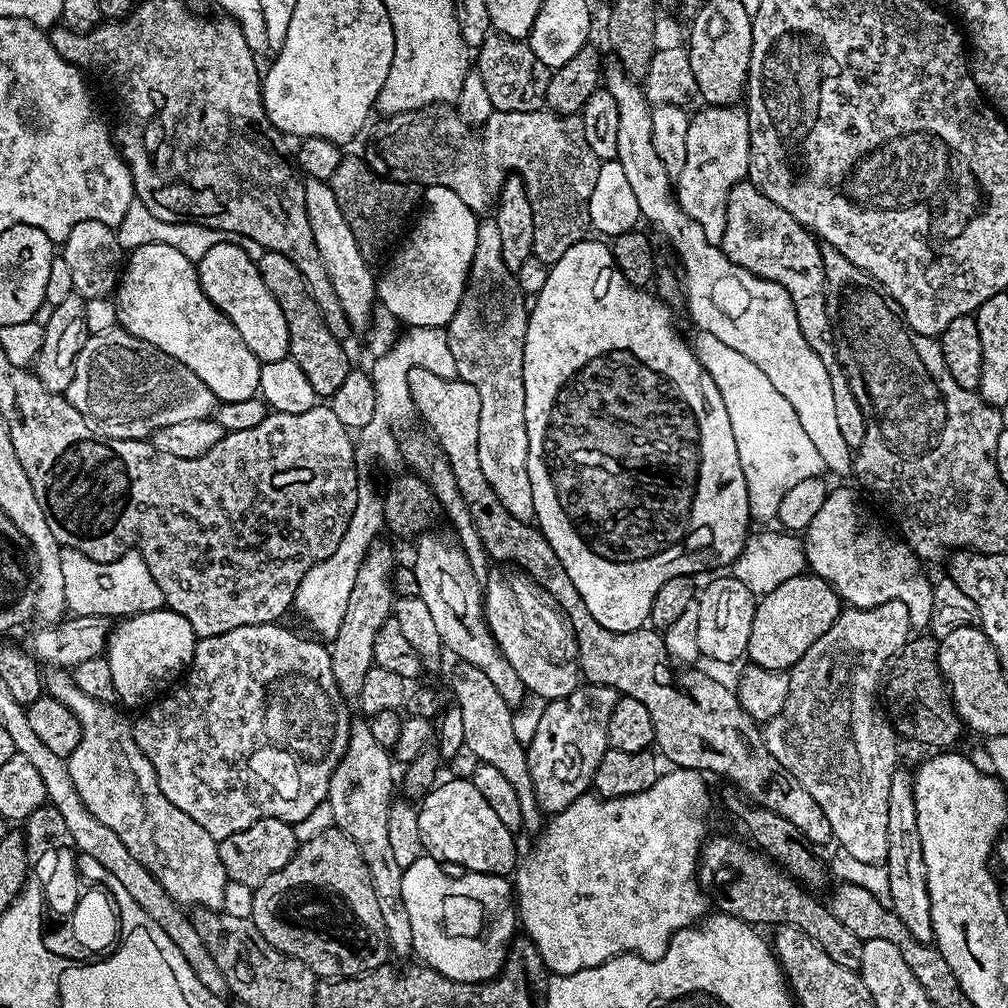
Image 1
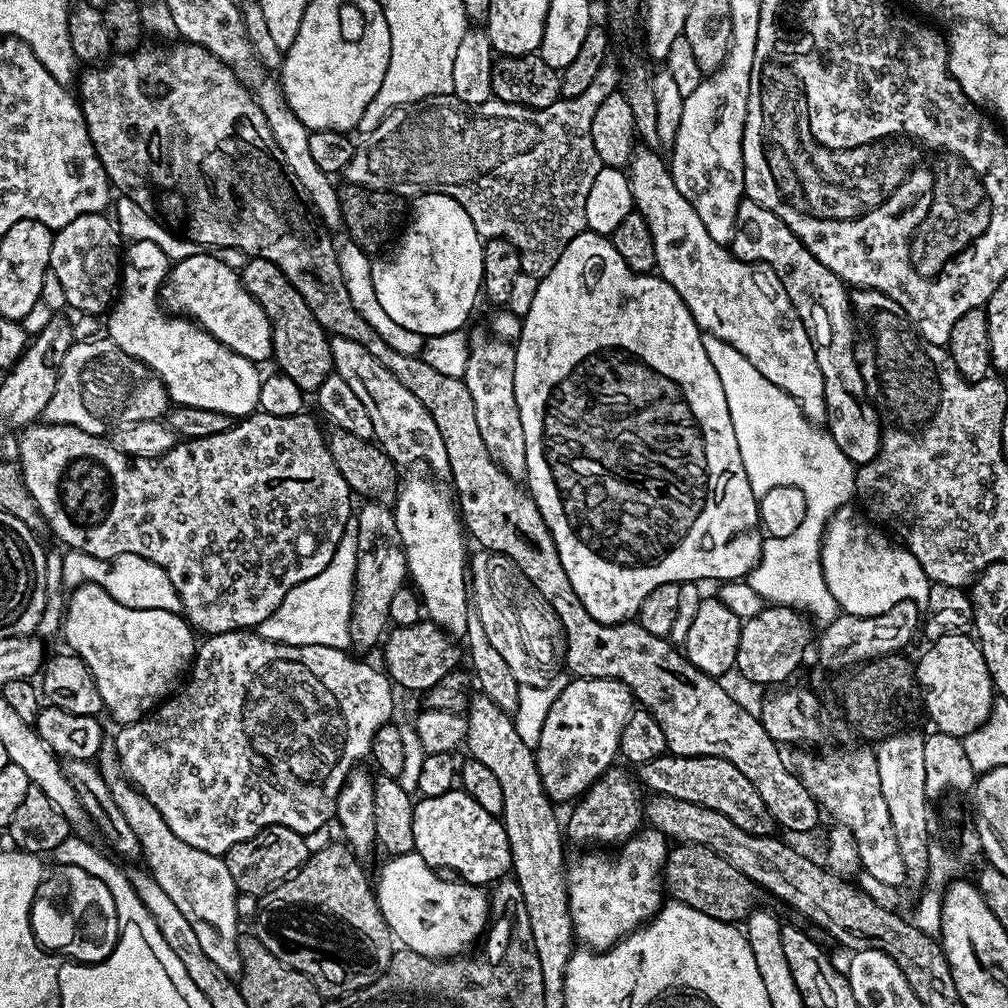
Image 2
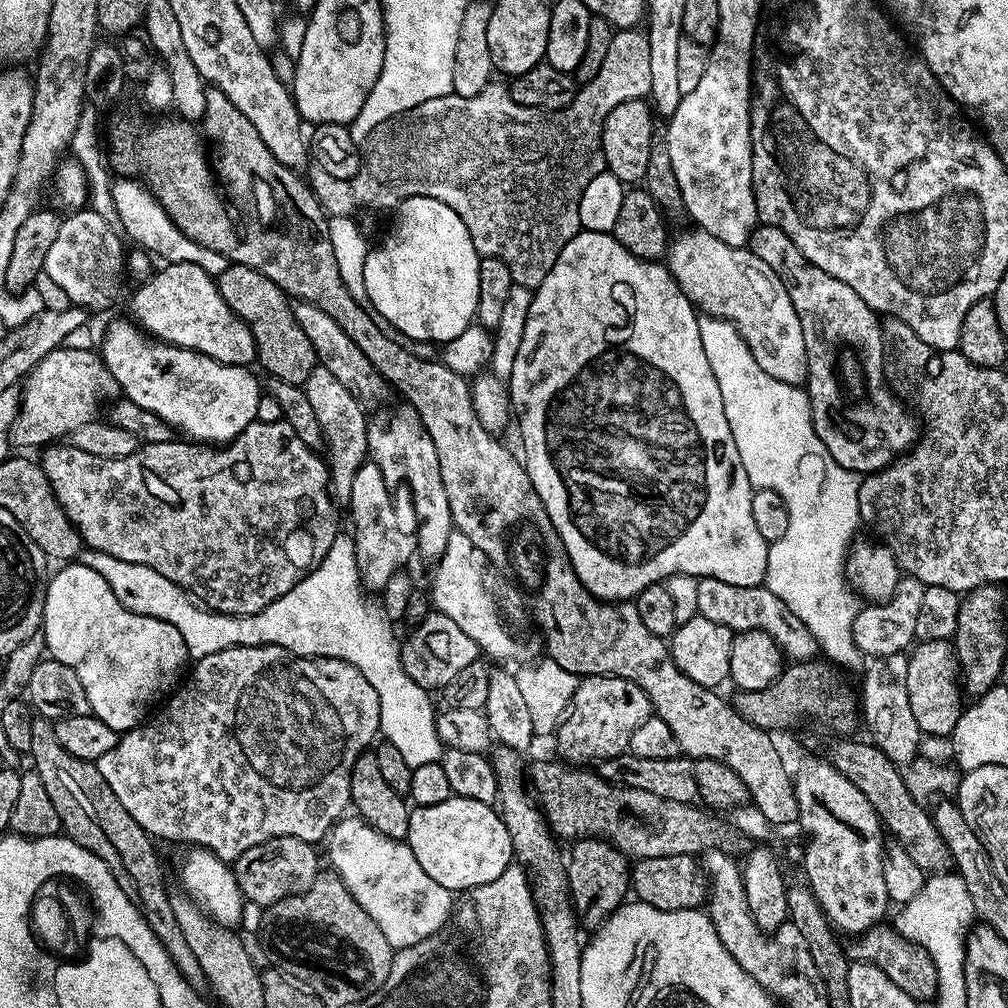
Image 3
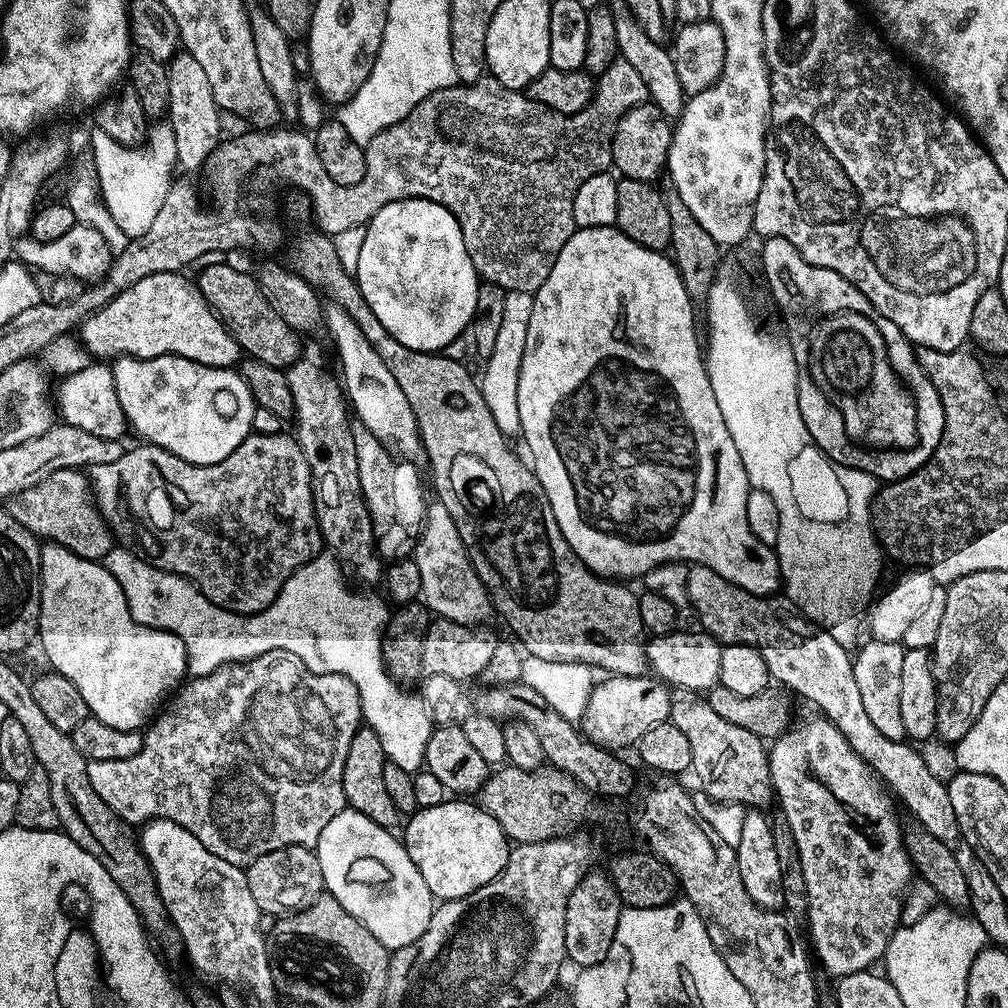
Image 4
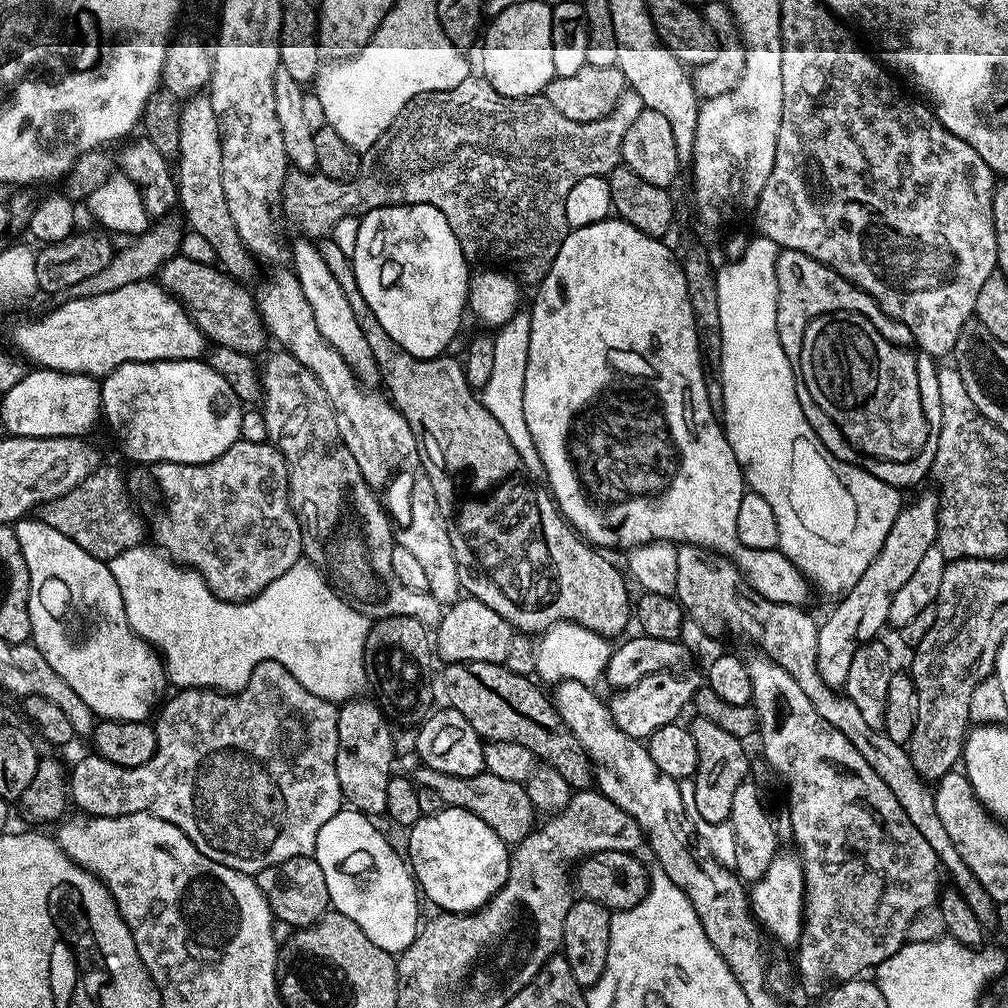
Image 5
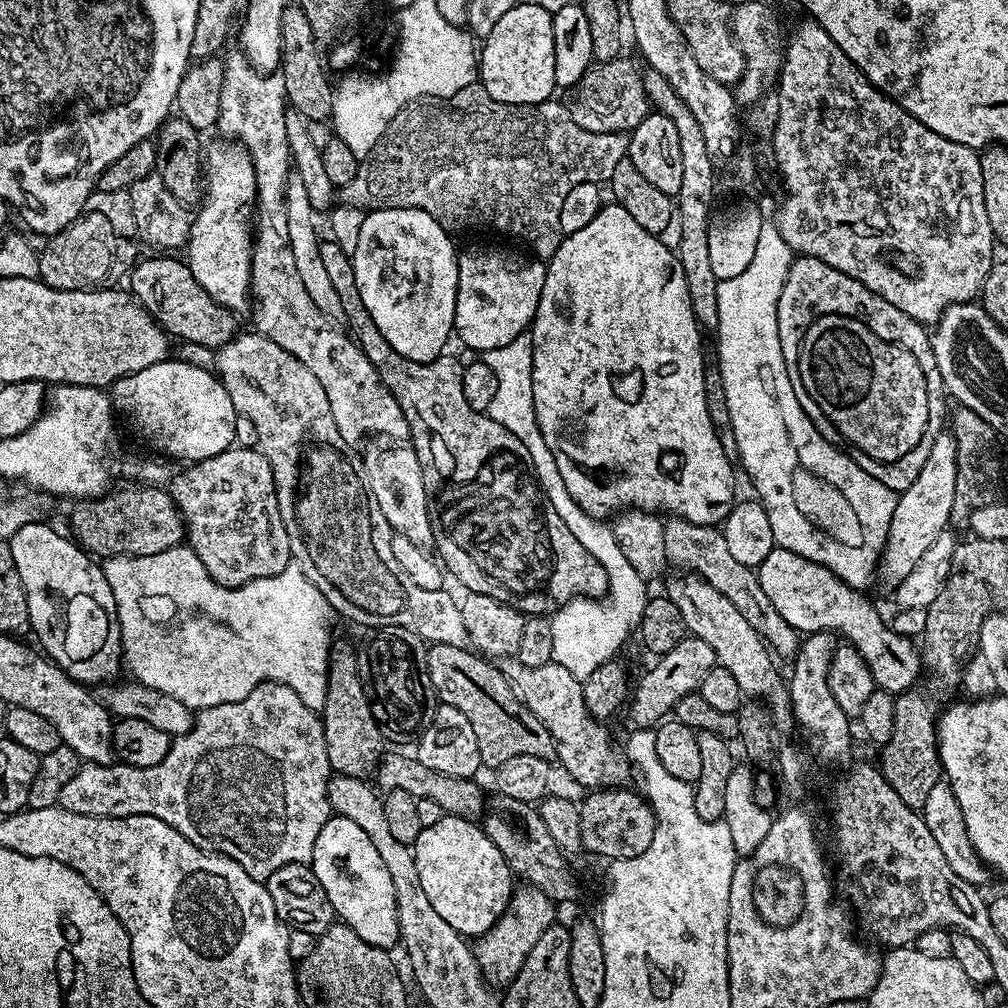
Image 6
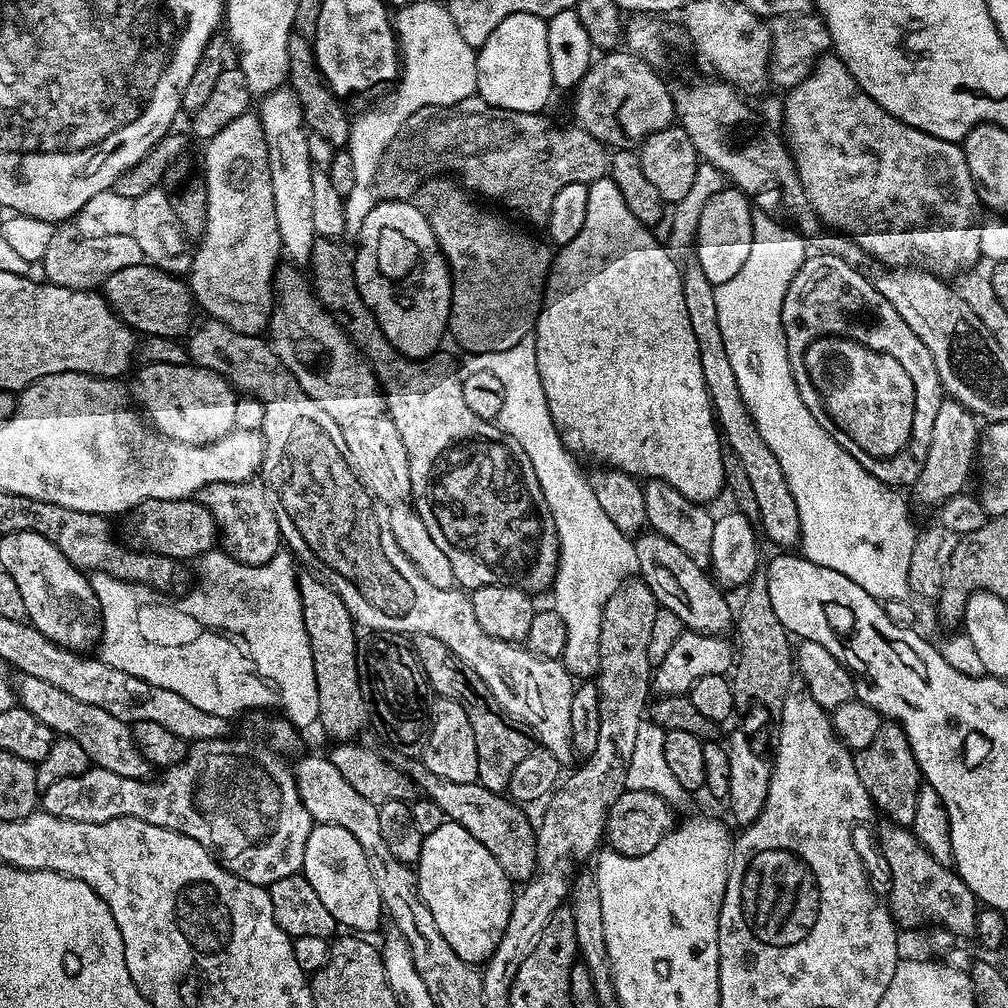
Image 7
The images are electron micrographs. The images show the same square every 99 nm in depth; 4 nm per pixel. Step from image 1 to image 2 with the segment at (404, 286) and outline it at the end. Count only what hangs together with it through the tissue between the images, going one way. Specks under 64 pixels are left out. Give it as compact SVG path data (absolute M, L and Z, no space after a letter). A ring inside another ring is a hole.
M424 192L415 197L410 204L410 223L391 252L392 256L372 261L382 310L398 326L406 326L406 330L425 338L461 331L484 287L484 240L474 230L464 207L441 192Z

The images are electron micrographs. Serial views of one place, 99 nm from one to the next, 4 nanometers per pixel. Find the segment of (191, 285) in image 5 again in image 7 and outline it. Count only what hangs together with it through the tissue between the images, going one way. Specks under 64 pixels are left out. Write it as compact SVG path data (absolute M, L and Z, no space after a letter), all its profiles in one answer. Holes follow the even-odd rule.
M147 262L138 266L126 266L126 270L110 274L110 278L106 278L102 285L102 296L127 327L144 336L180 338L194 324L194 299L189 291L189 285L181 277L171 276L169 272L163 272L162 269Z

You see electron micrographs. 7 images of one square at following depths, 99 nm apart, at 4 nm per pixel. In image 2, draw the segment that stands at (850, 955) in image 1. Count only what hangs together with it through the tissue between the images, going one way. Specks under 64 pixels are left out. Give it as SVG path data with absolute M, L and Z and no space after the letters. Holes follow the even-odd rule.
M677 843L669 851L662 875L673 901L702 910L702 914L710 914L710 918L718 918L727 924L747 921L748 915L754 911L758 904L756 883L750 878L746 878L746 874L742 874L742 870L736 870L726 858L720 857L705 845Z

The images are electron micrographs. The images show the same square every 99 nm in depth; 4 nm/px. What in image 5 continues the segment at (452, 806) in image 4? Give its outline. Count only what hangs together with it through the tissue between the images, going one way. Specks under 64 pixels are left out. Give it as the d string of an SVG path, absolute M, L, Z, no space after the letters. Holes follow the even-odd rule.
M445 806L438 813L421 815L420 821L413 828L407 829L406 836L408 836L406 860L410 865L410 871L416 878L423 899L427 903L429 900L430 903L437 904L440 912L477 912L506 882L509 845L505 844L482 818L478 818L470 810Z

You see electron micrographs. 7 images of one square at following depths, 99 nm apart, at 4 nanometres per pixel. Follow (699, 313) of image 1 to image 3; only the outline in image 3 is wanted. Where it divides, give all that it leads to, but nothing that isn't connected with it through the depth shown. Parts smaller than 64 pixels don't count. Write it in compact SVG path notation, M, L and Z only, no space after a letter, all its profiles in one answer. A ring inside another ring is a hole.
M692 226L689 229L689 232L680 232L677 236L675 233L668 245L666 267L678 286L701 313L730 320L746 346L750 346L754 362L758 362L758 366L762 366L762 370L766 370L770 378L778 378L778 382L793 386L803 385L808 378L806 338L802 334L798 310L794 310L794 302L790 302L790 294L778 274L774 274L774 270L770 270L770 266L766 266L766 262L762 262L762 258L758 258L751 247L726 246L726 242L714 238L714 234L710 234L705 228Z

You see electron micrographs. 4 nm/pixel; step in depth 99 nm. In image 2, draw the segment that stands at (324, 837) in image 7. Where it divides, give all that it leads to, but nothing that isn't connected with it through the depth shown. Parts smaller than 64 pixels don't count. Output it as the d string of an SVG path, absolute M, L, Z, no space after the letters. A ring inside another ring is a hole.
M416 851L394 856L385 861L380 868L380 877L375 877L374 880L378 906L382 910L382 918L386 918L390 926L393 937L399 943L401 940L404 943L401 945L407 951L443 960L467 953L483 937L490 923L490 896L481 885L465 884L456 878L443 880L440 877L443 875L437 869L431 868Z

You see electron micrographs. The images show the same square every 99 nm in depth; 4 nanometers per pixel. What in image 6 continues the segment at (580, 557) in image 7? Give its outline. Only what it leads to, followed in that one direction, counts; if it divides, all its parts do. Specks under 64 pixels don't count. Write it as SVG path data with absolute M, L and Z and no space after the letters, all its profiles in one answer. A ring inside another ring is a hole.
M525 334L514 338L514 342L506 342L506 346L498 346L494 350L483 353L482 363L494 370L494 378L498 378L498 391L494 394L494 402L490 402L487 413L498 426L506 426L526 446L526 454L532 459L532 473L540 483L545 498L554 506L558 518L566 522L570 534L586 546L594 558L606 570L608 590L606 598L589 598L577 596L575 600L566 602L551 613L552 629L554 630L554 654L552 663L566 666L570 674L574 674L583 682L608 660L617 655L616 651L623 646L628 638L628 631L639 629L642 610L650 595L649 585L626 562L626 554L622 554L622 546L614 538L611 527L605 521L595 520L566 490L566 482L562 482L562 474L558 474L558 462L554 462L554 454L550 454L550 446L546 446L546 438L542 438L538 418L534 414L534 382L532 381L532 337Z

